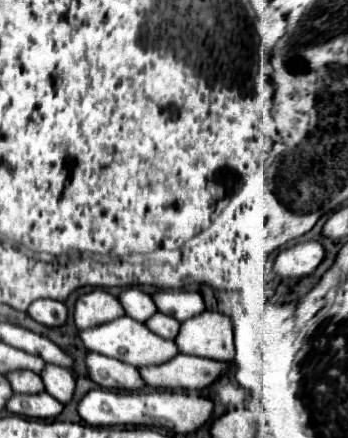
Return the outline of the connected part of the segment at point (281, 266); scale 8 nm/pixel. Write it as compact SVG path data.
M301 240L301 242L293 242L277 250L275 256L271 258L271 268L277 276L299 278L299 276L311 274L319 266L323 256L325 256L325 250L319 242Z

